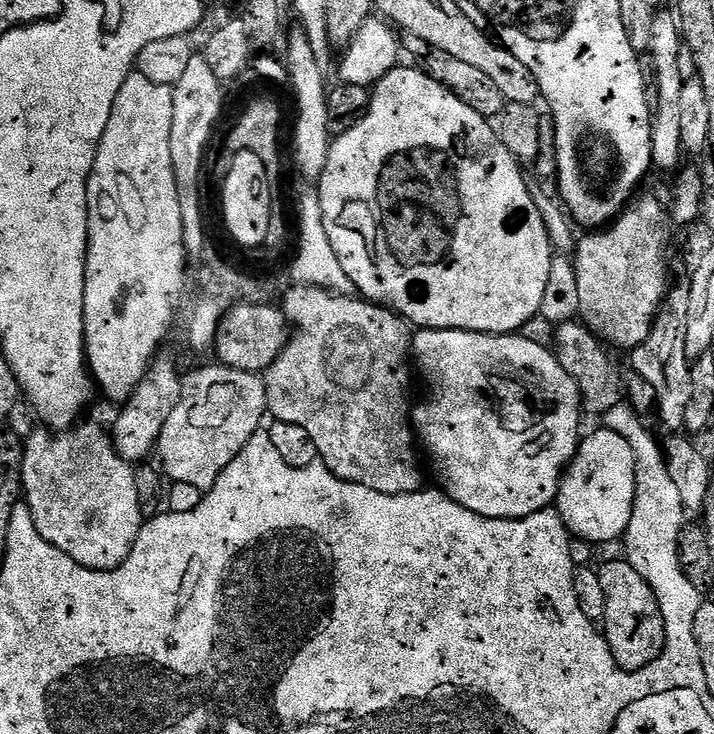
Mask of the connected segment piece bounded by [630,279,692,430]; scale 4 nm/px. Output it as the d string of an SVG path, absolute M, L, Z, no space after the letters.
M687 279L671 285L656 317L652 323L646 342L631 349L631 371L637 372L654 390L656 395L655 411L660 412L660 420L668 430L680 430L685 427L686 406L690 406L690 357L686 354L686 321L690 310L690 283Z

